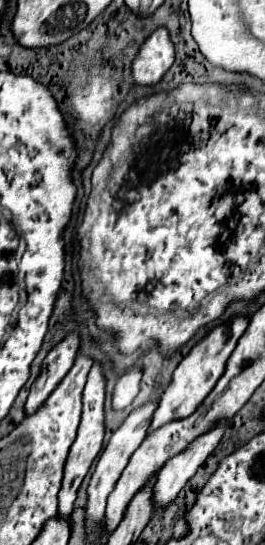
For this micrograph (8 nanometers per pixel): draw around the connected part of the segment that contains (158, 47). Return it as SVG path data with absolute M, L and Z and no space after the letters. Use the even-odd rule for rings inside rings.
M164 27L156 29L142 45L138 57L132 63L132 75L136 85L156 85L162 75L174 63L174 45Z

